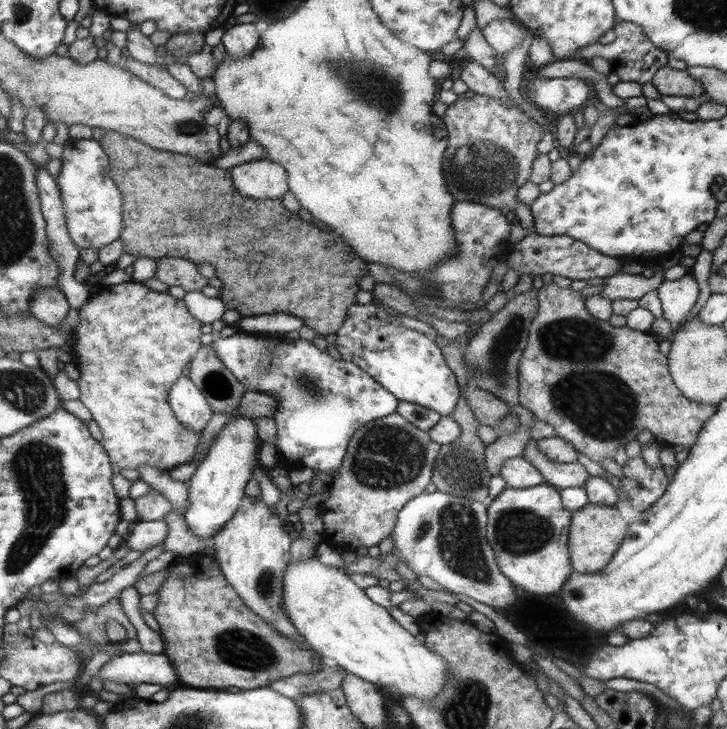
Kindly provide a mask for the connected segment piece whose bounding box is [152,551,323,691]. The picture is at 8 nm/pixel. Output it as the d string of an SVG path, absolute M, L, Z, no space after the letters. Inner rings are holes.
M201 551L184 559L175 558L167 567L174 567L157 588L157 602L153 608L153 617L157 621L160 638L163 641L165 654L171 660L179 682L191 688L215 688L225 691L229 686L242 690L267 687L280 678L291 677L292 674L317 672L323 669L322 658L315 658L313 651L303 650L297 644L280 636L269 627L269 622L259 618L249 610L240 596L229 586L220 571L219 564L205 556Z

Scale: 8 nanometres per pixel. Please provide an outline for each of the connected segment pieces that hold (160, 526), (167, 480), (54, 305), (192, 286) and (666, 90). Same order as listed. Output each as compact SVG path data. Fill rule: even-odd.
M163 519L157 521L138 521L135 520L129 526L128 534L120 543L121 547L129 550L146 551L163 543L168 534L168 527Z
M139 466L137 468L139 477L137 480L146 482L157 490L172 505L173 510L178 510L182 514L186 510L188 502L188 486L184 480L173 480L168 473L157 470L153 466Z
M53 287L39 289L28 301L28 306L33 317L55 329L61 329L60 322L69 309L62 292Z
M161 257L155 259L155 276L167 286L181 286L187 292L200 292L207 286L208 278L199 275L197 264L179 257Z
M664 65L655 71L650 81L662 96L681 96L682 98L698 98L704 94L699 82L688 76L686 69L675 70Z

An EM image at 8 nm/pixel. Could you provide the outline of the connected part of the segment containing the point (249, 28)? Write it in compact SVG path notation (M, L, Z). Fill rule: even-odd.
M253 23L235 24L221 38L225 53L233 59L249 57L260 42L260 35Z

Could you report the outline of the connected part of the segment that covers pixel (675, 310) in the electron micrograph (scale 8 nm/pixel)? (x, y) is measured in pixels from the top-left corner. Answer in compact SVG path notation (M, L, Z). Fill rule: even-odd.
M684 274L677 280L663 280L655 292L661 301L662 317L676 328L697 300L699 289L691 274Z

